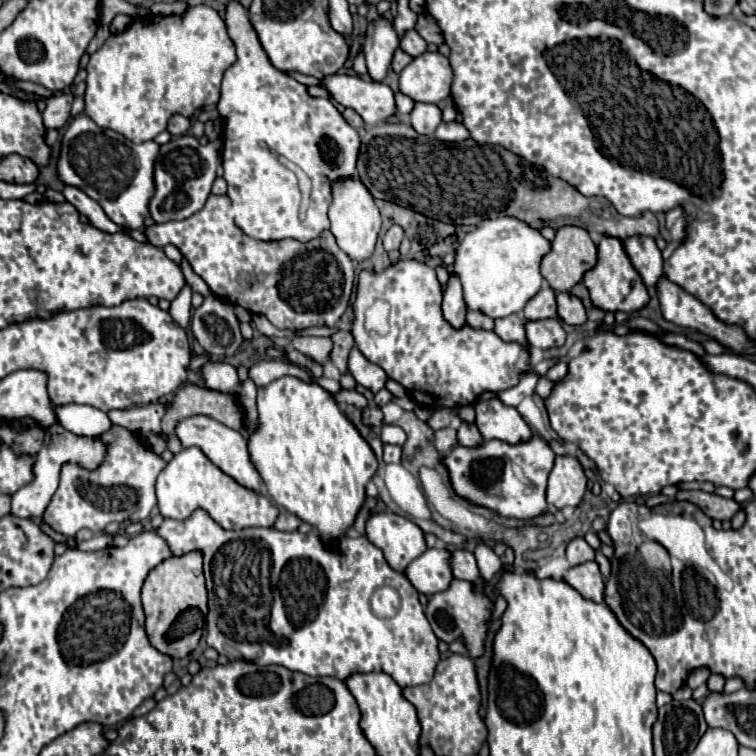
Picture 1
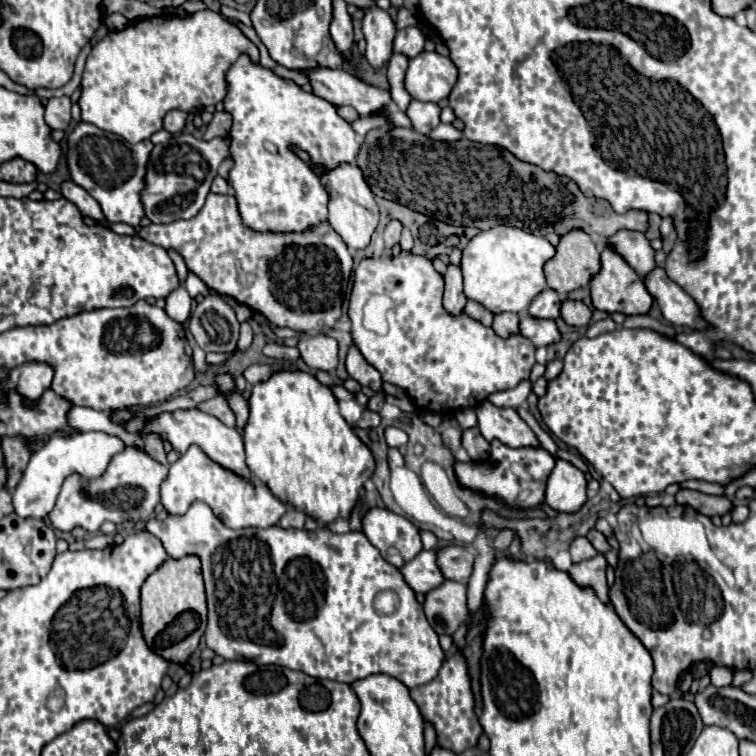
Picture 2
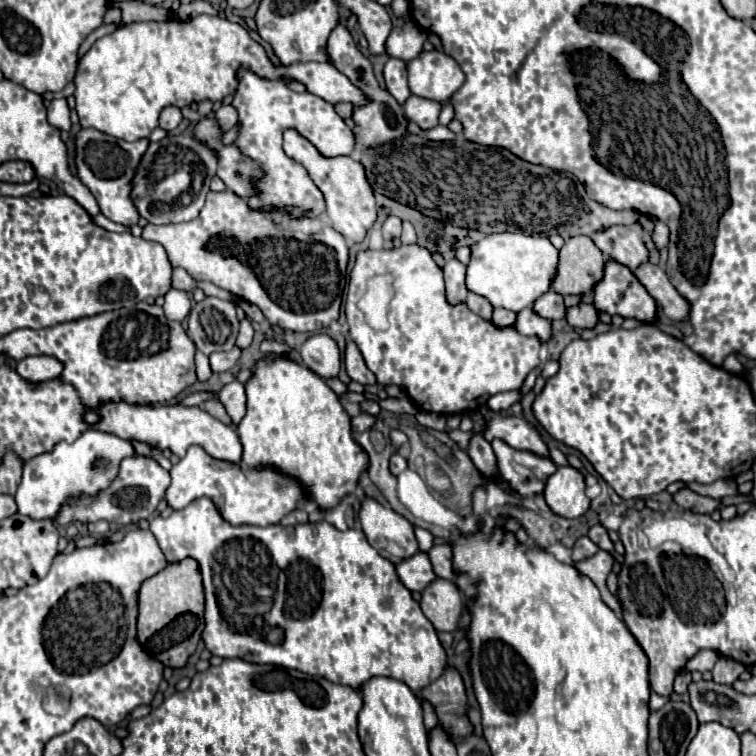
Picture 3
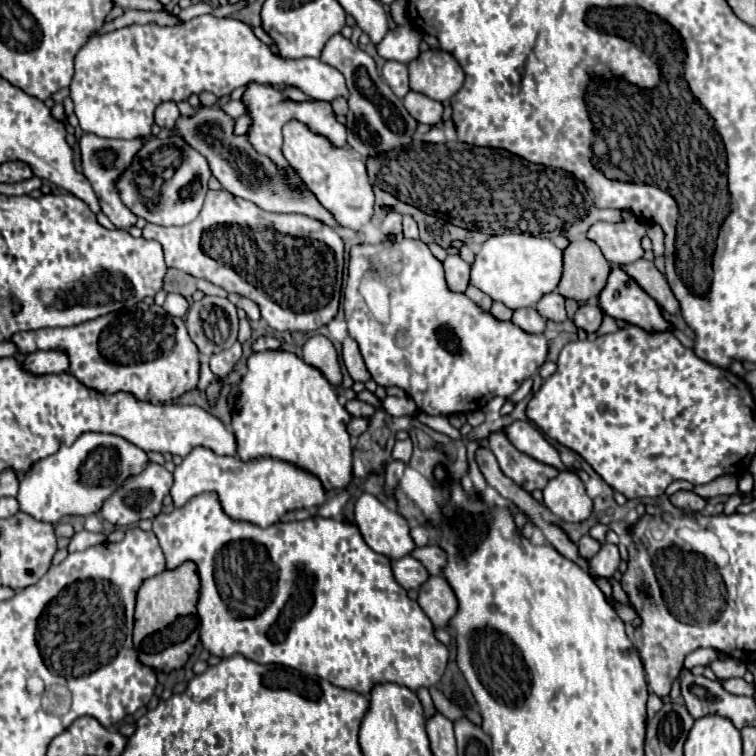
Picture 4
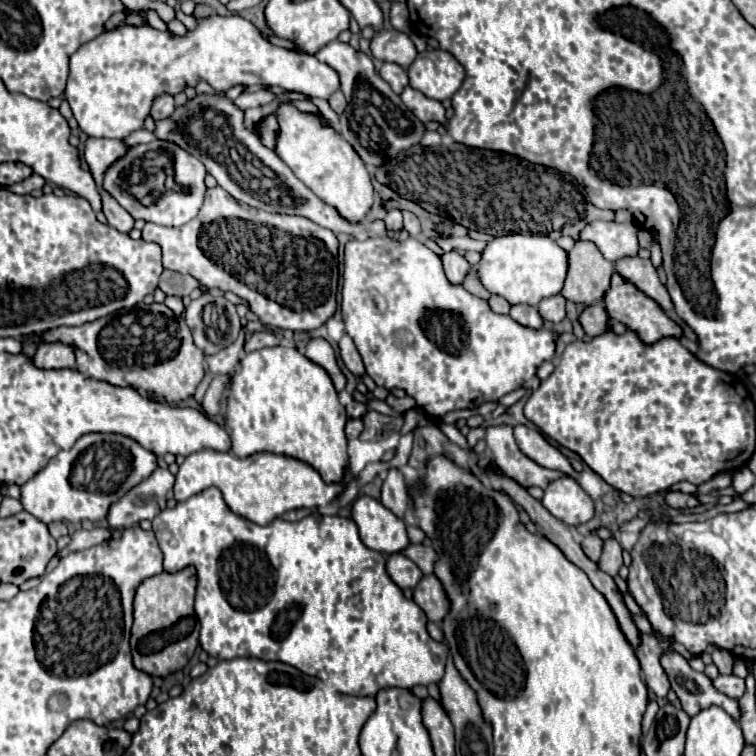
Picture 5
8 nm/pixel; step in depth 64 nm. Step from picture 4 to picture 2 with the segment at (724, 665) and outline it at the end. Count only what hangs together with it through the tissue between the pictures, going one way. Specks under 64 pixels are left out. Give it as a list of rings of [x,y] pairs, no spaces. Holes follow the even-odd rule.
[[[714,666],[710,670],[710,678],[714,686],[730,686],[734,678],[734,668],[730,666]]]

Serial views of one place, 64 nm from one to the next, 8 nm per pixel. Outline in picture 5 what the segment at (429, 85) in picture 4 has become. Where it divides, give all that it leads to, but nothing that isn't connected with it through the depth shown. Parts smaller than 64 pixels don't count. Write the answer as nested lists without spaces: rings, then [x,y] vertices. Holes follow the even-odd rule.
[[[426,50],[408,68],[410,86],[432,100],[452,98],[464,82],[464,66],[444,50]]]

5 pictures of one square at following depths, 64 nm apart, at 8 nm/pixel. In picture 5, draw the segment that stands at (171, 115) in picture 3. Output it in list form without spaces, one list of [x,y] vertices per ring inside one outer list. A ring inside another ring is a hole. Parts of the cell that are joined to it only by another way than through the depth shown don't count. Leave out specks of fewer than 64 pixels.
[[[166,92],[160,94],[160,96],[156,96],[156,100],[152,102],[152,108],[150,108],[150,116],[154,120],[160,120],[160,118],[170,116],[172,112],[174,112],[174,98],[168,96]]]

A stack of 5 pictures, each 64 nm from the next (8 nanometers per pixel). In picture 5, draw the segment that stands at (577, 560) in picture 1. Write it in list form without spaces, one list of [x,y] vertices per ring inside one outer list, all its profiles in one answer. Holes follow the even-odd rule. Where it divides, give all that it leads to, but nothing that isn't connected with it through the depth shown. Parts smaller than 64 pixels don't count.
[[[588,534],[584,540],[582,540],[582,550],[584,550],[584,554],[590,558],[590,560],[594,560],[594,562],[598,562],[600,560],[600,552],[602,552],[602,540],[596,536],[596,534]]]

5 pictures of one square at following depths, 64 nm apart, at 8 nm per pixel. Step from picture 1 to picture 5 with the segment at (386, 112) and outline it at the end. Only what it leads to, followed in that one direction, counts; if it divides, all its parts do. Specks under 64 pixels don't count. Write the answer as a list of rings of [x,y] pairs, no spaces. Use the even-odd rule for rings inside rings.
[[[230,14],[208,16],[198,22],[194,32],[186,32],[186,36],[158,32],[148,24],[140,28],[126,24],[118,30],[102,32],[70,56],[64,96],[82,132],[92,138],[124,138],[142,128],[158,94],[176,94],[186,84],[196,86],[200,78],[216,92],[226,92],[236,84],[260,84],[326,100],[340,88],[338,74],[328,64],[310,54],[274,46],[252,22]]]

